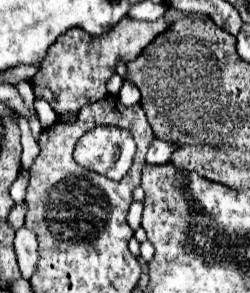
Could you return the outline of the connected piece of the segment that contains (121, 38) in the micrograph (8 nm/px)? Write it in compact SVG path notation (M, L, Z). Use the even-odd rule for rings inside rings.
M128 16L100 36L88 36L82 28L70 28L64 36L60 36L60 40L56 40L56 44L52 44L52 48L48 48L42 68L32 78L36 98L44 98L56 112L56 122L60 122L60 118L78 112L84 104L108 96L106 82L116 74L116 64L132 62L166 28L168 24L164 18L156 22L142 22Z

